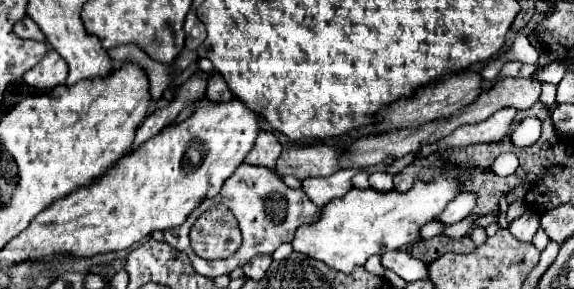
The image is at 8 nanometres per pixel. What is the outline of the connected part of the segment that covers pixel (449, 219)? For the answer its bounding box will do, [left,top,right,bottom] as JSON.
[438,193,478,225]

